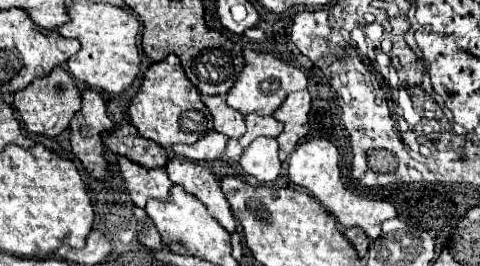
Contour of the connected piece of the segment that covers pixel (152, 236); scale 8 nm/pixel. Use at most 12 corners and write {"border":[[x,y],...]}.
{"border":[[153,223],[147,227],[147,235],[141,237],[141,245],[159,249],[161,235]]}

